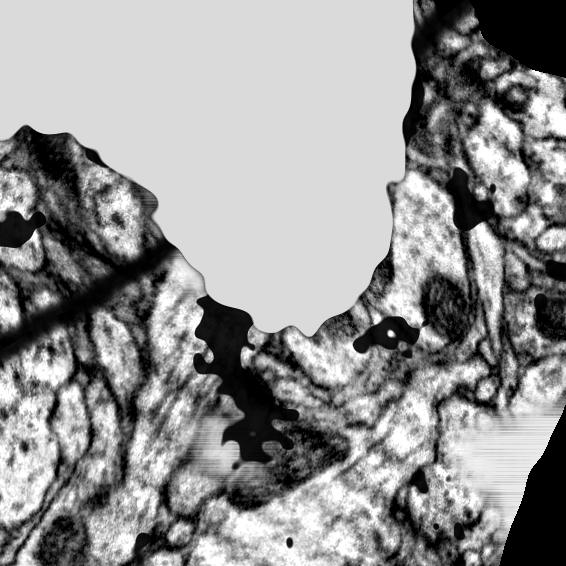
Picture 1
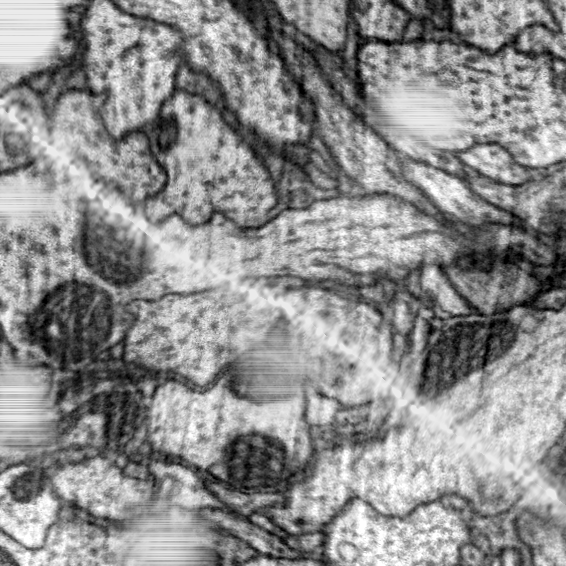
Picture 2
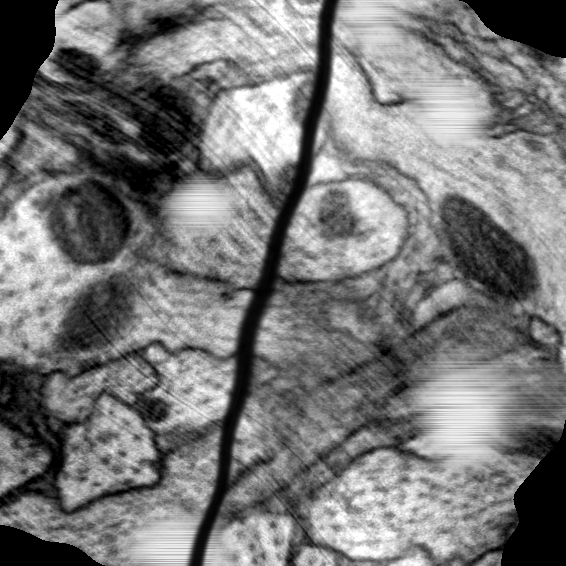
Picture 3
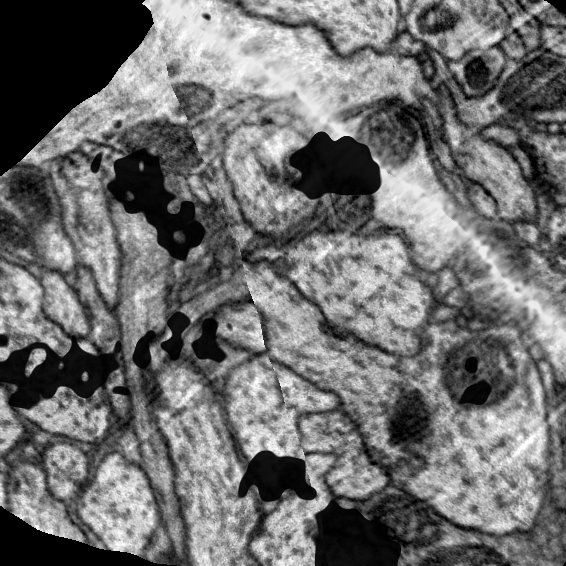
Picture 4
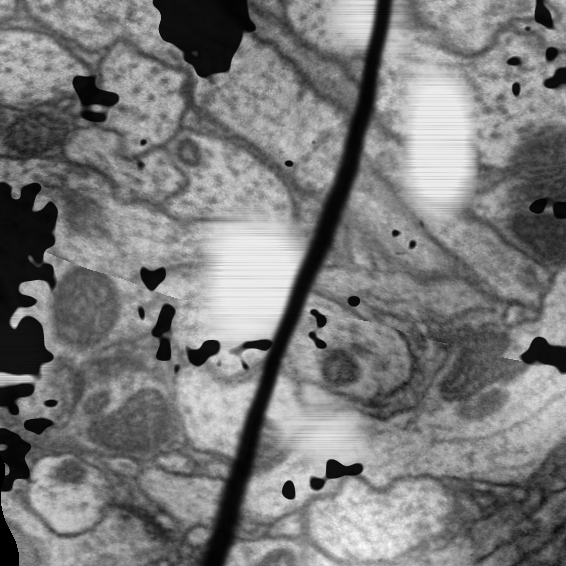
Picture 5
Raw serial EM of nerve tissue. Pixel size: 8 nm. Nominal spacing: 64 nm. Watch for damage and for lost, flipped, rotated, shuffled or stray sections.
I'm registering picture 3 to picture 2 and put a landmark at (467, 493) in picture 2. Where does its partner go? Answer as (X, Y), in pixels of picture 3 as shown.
(497, 141)

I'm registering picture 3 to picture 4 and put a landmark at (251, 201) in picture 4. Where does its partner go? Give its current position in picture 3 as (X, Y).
(341, 267)

